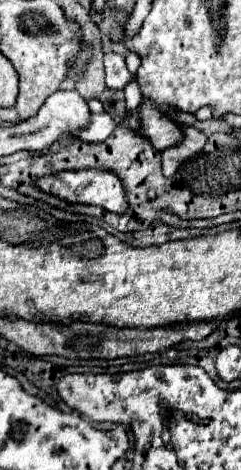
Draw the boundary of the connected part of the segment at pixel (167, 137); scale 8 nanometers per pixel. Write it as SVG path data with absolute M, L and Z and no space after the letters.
M142 101L140 127L136 129L136 133L152 141L152 147L156 147L158 151L176 145L182 137L182 129L174 125L174 121L170 121L166 115L162 115L160 107L152 105L152 101Z

